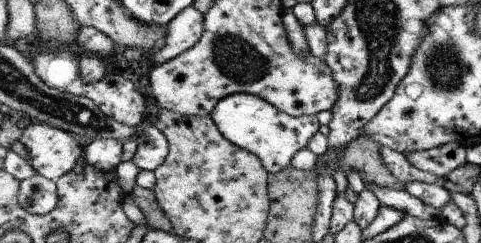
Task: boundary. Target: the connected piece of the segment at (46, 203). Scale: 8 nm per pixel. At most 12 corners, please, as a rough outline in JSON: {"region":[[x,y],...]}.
{"region":[[39,174],[22,180],[18,205],[46,215],[58,203],[57,185]]}

